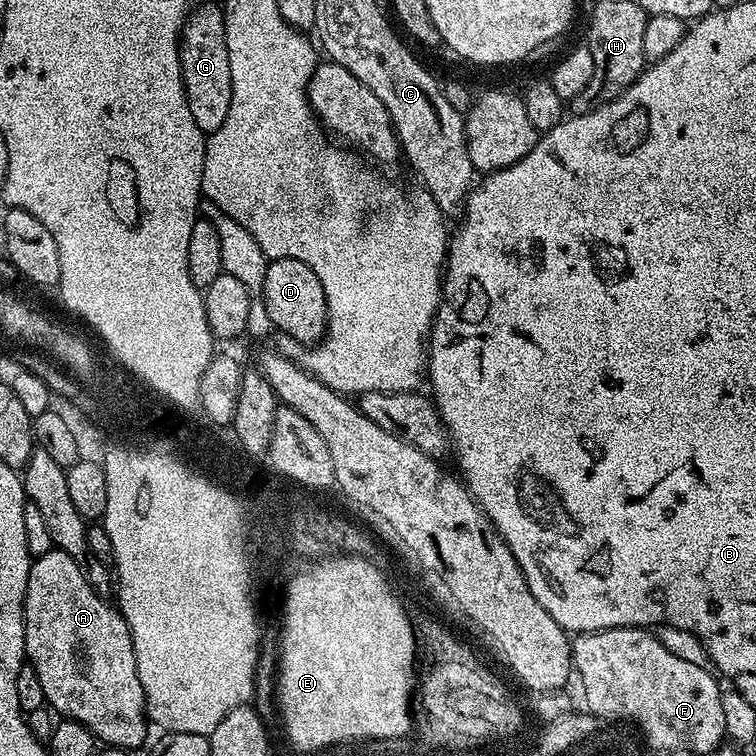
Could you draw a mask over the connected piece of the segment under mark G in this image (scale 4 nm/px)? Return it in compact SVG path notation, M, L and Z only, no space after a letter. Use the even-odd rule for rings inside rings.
M219 3L199 4L189 11L180 31L180 69L190 115L204 133L211 134L222 126L230 111L230 54L226 50L223 7Z

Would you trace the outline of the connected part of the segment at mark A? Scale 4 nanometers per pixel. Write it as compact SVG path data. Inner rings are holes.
M53 550L35 557L30 566L30 578L28 579L26 598L24 599L24 655L27 663L34 670L34 674L38 674L38 682L42 682L42 694L47 707L53 713L59 714L61 712L59 714L61 717L76 720L82 726L86 726L92 731L97 741L103 742L105 745L132 750L143 742L144 735L147 734L148 728L150 729L150 724L146 719L144 691L142 690L142 682L138 678L138 662L134 658L134 642L130 638L128 624L124 621L124 616L120 613L119 607L112 605L111 608L106 601L108 600L103 595L92 588L91 582L85 576L85 569L81 568L74 558L70 558L70 554Z

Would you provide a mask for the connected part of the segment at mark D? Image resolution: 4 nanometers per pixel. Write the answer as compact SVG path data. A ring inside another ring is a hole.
M298 258L267 261L263 302L269 322L277 328L275 331L294 338L298 344L315 345L328 327L326 294L322 290L322 282L318 282L318 274L314 274L306 262L298 262Z

